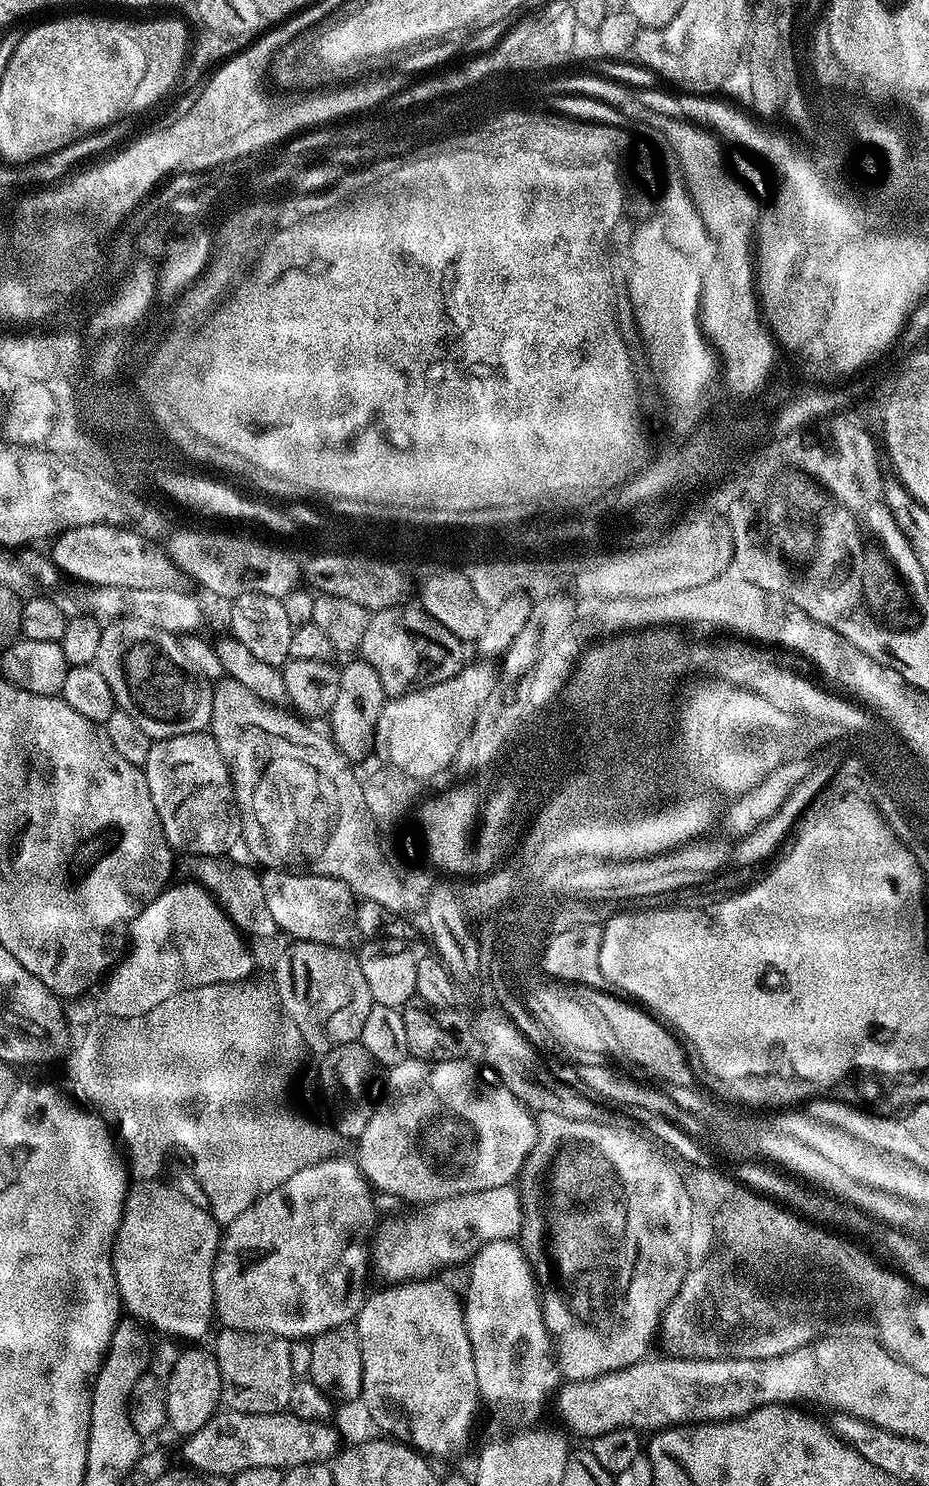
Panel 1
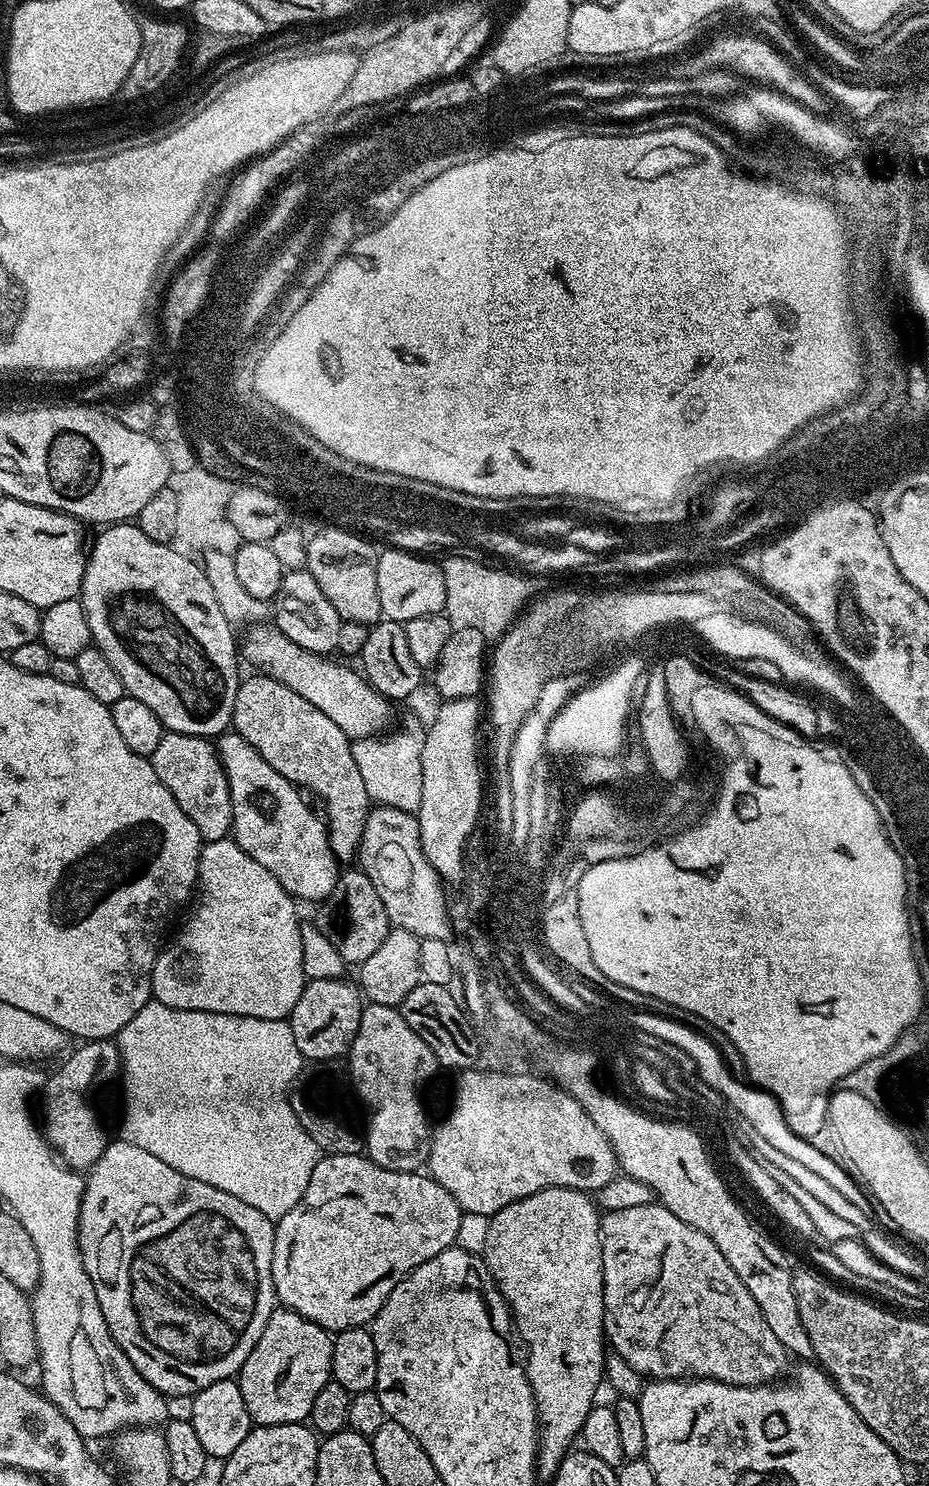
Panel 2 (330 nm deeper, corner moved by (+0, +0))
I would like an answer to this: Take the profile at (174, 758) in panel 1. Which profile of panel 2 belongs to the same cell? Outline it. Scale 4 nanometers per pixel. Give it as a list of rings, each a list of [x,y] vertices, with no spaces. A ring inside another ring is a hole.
[[[165,731],[162,742],[158,742],[158,750],[154,750],[150,759],[154,766],[154,774],[158,774],[158,778],[162,778],[162,786],[166,786],[166,790],[170,790],[170,794],[174,794],[174,802],[178,802],[178,806],[182,806],[186,818],[190,818],[190,822],[194,822],[194,826],[198,826],[201,841],[223,840],[231,833],[230,786],[220,756],[216,753],[216,745],[209,737]]]

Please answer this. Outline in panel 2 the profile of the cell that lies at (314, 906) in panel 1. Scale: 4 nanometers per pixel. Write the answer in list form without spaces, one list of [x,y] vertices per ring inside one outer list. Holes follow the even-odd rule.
[[[236,731],[223,733],[215,745],[230,786],[231,839],[246,850],[258,866],[266,866],[297,901],[324,900],[331,892],[333,895],[342,868],[331,852],[325,821],[312,813],[311,806],[300,797],[301,789],[278,774]]]

